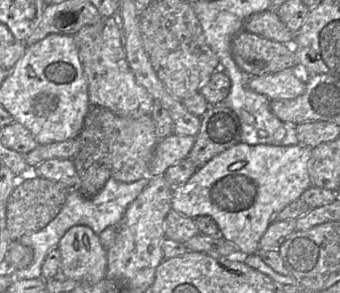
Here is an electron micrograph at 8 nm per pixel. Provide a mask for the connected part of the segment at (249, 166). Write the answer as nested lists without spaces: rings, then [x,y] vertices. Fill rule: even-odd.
[[[238,143],[198,168],[187,183],[174,187],[172,209],[190,218],[210,216],[219,227],[219,235],[234,244],[241,256],[257,254],[260,250],[259,242],[269,225],[274,222],[274,216],[300,199],[301,195],[311,187],[308,172],[311,151],[312,148],[300,143],[291,146]]]

